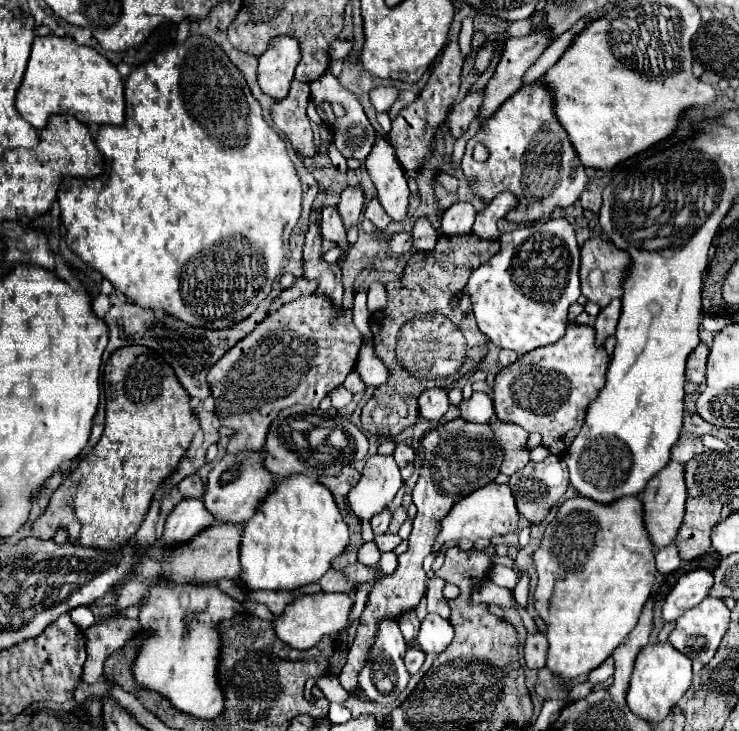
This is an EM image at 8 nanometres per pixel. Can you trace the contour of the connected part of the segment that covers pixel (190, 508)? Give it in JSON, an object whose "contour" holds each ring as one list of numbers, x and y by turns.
{"contour":[[184,498,166,518,164,524,164,548,172,550,180,544,186,544,194,536,200,534,200,530,210,528,214,522,214,516,206,510,202,500,196,498]]}

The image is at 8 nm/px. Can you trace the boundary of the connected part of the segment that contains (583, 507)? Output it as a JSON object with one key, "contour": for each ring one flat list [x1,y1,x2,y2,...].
{"contour":[[574,496,560,504,554,520,546,526,540,548,534,552,534,564,538,570,534,608,546,622,546,636,550,642,546,666,556,672,560,680,592,672,636,626,656,582,654,554,652,540,644,526,644,506,640,498,624,498,618,500,618,504,596,504,586,496]]}

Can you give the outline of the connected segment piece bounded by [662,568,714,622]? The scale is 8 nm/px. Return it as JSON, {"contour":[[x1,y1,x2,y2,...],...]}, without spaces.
{"contour":[[692,570,684,574,662,604,662,616,666,622,678,620,686,610,700,604,714,584,714,576,708,570]]}

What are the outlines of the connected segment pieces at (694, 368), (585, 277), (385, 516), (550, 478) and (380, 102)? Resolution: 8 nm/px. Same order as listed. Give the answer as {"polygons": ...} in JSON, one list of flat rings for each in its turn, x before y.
{"polygons":[[[700,342,698,348,688,356,686,364,686,378,694,384,702,384,706,380,706,358,708,358,708,346,706,342]],[[592,238,588,240,584,246,582,246,582,264,580,264,580,288,582,288,582,294,598,304,600,308,604,308,612,298,620,298,622,296,622,284,628,276,628,270,630,270,630,262,632,258,616,248,612,242,608,240,600,240,600,238]],[[384,508,384,512,380,512,380,514,376,514,376,516,370,520,374,534,376,534,376,536,378,536,378,534,386,534,390,520,392,520,392,512,390,512,388,508]],[[548,456,542,462,530,462,520,472,514,472,510,476,508,484,516,498,518,512,532,524,538,524,546,518,550,508,564,496,564,492,568,488,568,468,566,468,566,462,562,456]],[[376,86,372,92,370,92,370,102,374,104,374,108,378,110,378,112,384,112,384,110,388,110,394,102,396,102,396,98,398,98,398,88,394,88,394,86]]]}

